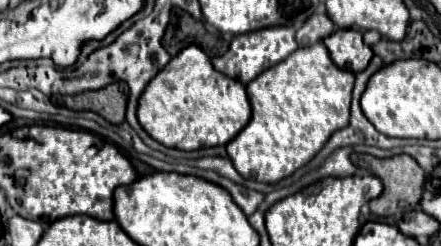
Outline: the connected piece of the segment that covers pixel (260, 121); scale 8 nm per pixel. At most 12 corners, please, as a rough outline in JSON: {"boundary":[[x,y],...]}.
{"boundary":[[321,42],[247,84],[227,144],[275,184],[349,126],[355,76]]}

